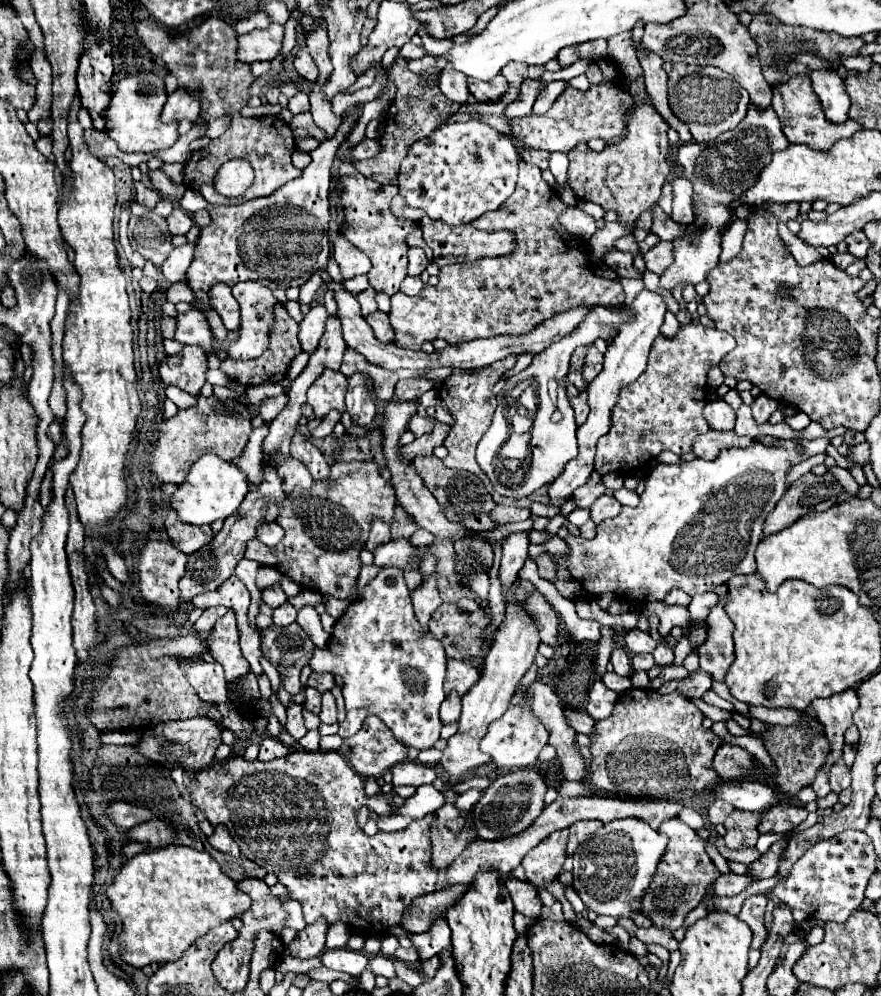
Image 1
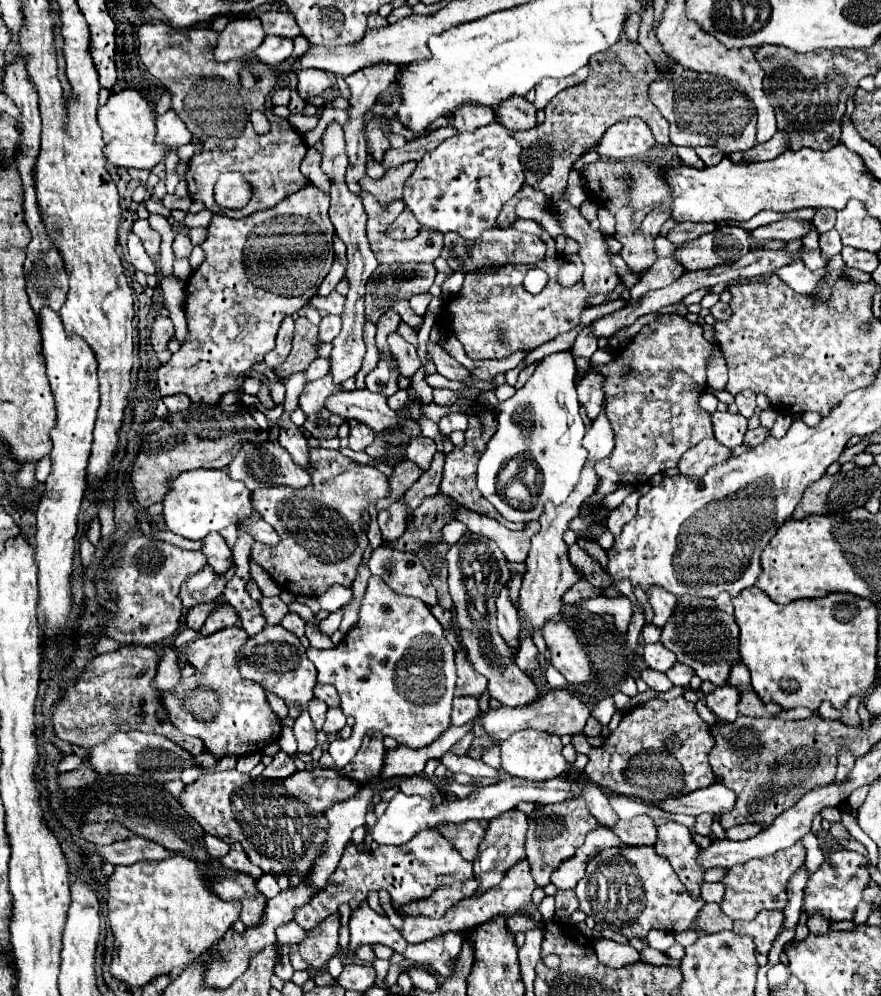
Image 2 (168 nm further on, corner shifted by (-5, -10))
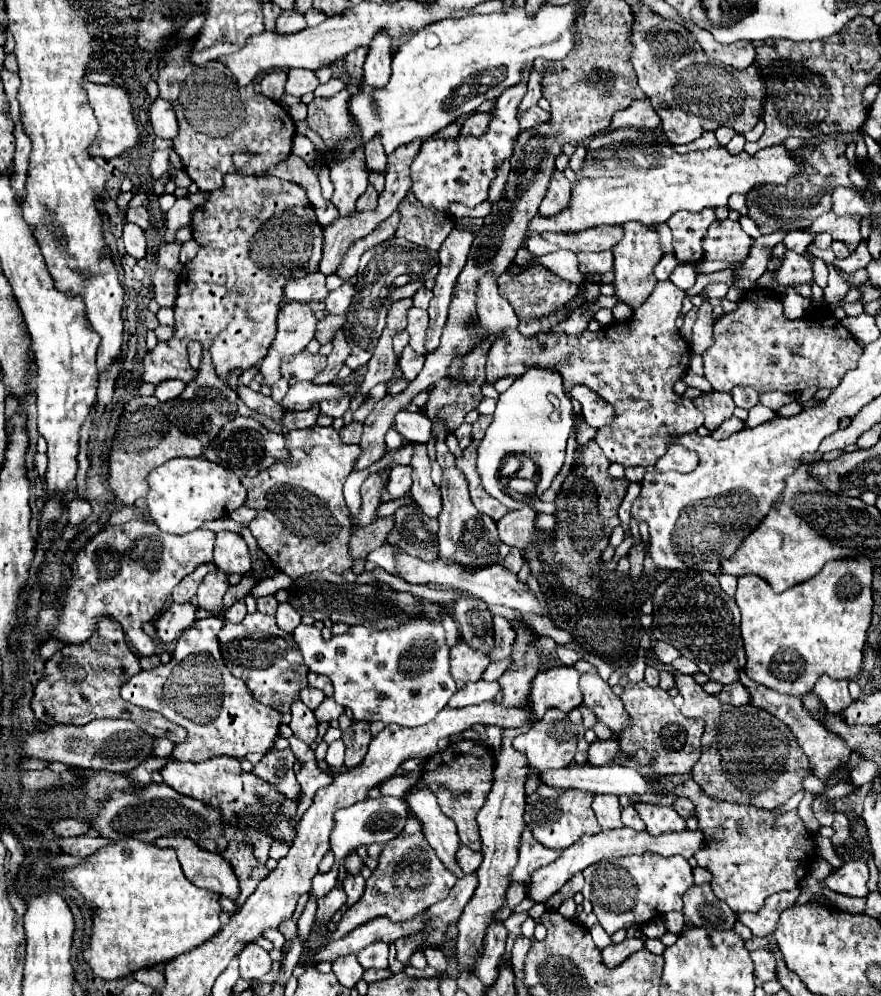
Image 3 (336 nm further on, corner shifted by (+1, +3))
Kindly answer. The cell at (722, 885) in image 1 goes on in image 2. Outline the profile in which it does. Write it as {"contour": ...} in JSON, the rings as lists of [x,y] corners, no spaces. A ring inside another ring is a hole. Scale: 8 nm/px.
{"contour":[[[703,882],[703,886],[701,886],[701,898],[705,902],[721,902],[723,900],[723,884],[721,882],[717,882],[717,884]]]}

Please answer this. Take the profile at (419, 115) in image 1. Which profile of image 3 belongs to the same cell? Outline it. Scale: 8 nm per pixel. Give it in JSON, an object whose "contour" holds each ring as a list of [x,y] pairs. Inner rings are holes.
{"contour":[[[369,185],[367,191],[357,199],[357,211],[371,211],[371,209],[375,209],[377,207],[377,197],[379,197],[377,189],[373,185]]]}

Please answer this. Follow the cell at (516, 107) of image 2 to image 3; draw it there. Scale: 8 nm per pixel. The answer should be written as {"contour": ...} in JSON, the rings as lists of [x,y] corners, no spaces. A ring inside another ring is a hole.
{"contour":[[[535,105],[535,107],[527,109],[527,111],[517,111],[517,119],[519,119],[521,129],[529,129],[529,127],[535,127],[537,123],[547,121],[549,119],[549,113]]]}

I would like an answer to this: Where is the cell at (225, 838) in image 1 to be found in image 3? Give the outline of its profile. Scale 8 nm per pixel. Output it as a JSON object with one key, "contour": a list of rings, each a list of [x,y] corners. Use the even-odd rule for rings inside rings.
{"contour":[[[229,841],[227,849],[221,853],[225,859],[229,859],[229,863],[233,865],[237,877],[239,877],[239,885],[241,885],[241,897],[235,901],[237,909],[245,903],[245,897],[249,897],[249,893],[253,893],[253,889],[257,887],[257,883],[269,873],[269,869],[261,863],[257,863],[257,859],[253,857],[253,847],[239,843],[239,841]]]}

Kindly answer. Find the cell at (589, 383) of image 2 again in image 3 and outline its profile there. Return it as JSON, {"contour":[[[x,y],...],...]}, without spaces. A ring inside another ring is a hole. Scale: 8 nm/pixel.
{"contour":[[[575,385],[569,391],[569,397],[581,403],[581,413],[585,421],[595,429],[607,425],[613,419],[613,407],[609,407],[601,397],[597,397],[597,393],[587,389],[585,385]]]}

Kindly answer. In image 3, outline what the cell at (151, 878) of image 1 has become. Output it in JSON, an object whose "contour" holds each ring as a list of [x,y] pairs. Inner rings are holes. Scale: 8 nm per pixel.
{"contour":[[[131,839],[109,843],[105,849],[87,857],[87,863],[65,869],[63,881],[81,891],[89,907],[93,909],[93,935],[83,957],[93,973],[101,979],[121,979],[133,975],[139,969],[169,961],[169,957],[181,955],[201,945],[201,941],[207,941],[221,929],[221,895],[203,891],[187,881],[173,849],[159,849],[153,843]]]}

